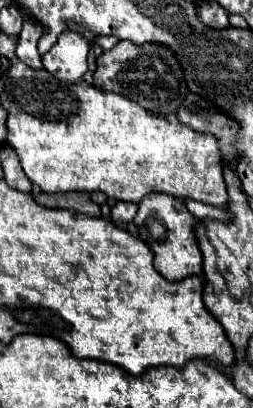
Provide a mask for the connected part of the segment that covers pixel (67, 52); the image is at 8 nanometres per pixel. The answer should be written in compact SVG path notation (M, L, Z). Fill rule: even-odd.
M65 29L49 53L43 55L43 65L51 75L65 81L77 81L87 71L87 55L91 41L77 31Z

